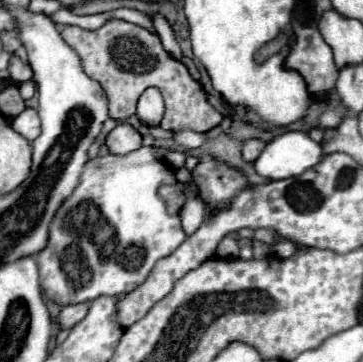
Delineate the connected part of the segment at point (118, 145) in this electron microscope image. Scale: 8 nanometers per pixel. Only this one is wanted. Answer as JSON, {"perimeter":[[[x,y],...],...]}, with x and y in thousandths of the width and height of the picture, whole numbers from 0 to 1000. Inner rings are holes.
{"perimeter":[[[344,337],[344,343],[317,348],[300,365],[289,398],[300,403],[306,425],[350,425],[388,409],[388,370],[361,343]]]}

